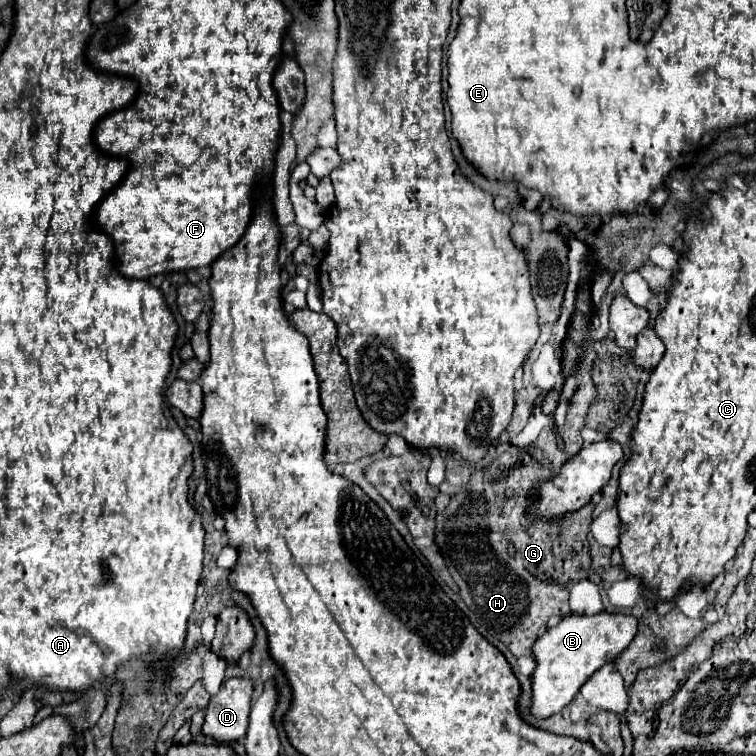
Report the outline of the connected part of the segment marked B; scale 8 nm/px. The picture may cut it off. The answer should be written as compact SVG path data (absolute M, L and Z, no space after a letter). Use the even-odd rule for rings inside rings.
M596 613L596 615L566 615L556 627L546 629L532 647L536 669L532 673L532 705L530 713L536 719L548 719L562 711L578 693L582 683L620 655L636 635L638 621L622 613Z

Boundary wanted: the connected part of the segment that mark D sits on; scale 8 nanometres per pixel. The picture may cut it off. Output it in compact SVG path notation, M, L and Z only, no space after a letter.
M232 677L222 683L220 691L210 699L202 733L218 743L240 741L248 729L248 713L252 699L252 681Z

